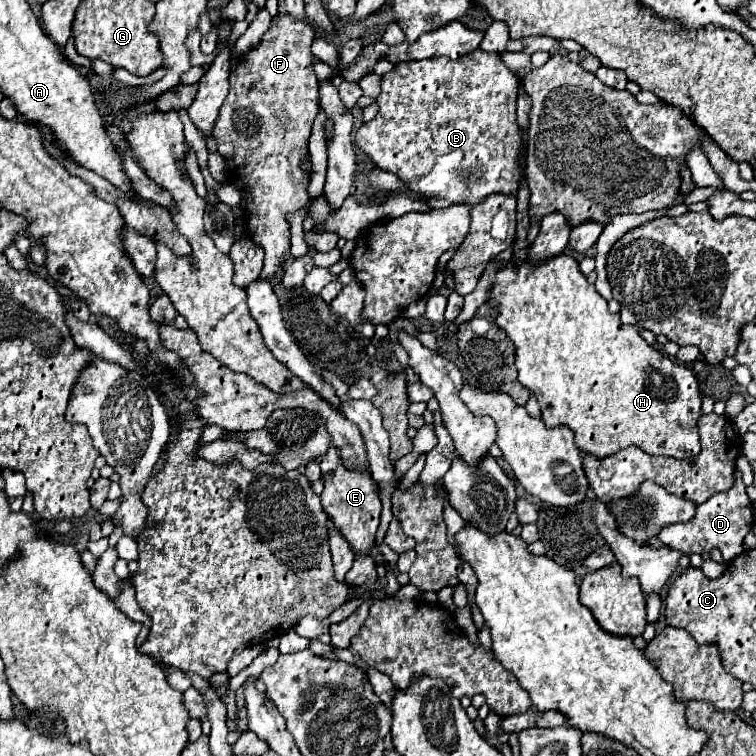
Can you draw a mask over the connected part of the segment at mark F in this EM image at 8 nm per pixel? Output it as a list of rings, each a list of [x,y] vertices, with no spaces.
[[[278,13],[274,25],[264,33],[262,41],[244,55],[242,65],[230,75],[230,93],[224,99],[218,119],[212,129],[218,153],[226,159],[228,167],[244,171],[228,171],[228,181],[240,189],[240,207],[244,209],[248,237],[266,251],[260,281],[266,281],[284,267],[290,255],[290,223],[288,217],[306,209],[306,217],[314,219],[320,229],[330,229],[338,237],[356,239],[376,219],[394,219],[408,211],[430,209],[420,199],[410,199],[404,193],[388,195],[380,205],[360,205],[348,195],[340,209],[332,209],[326,195],[312,199],[308,195],[310,173],[302,169],[302,153],[308,149],[312,123],[320,111],[316,75],[310,67],[310,43],[314,29],[306,21],[290,19]]]

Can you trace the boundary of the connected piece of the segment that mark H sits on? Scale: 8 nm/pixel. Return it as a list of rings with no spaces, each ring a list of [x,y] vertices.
[[[562,253],[556,257],[550,257],[546,261],[540,263],[530,263],[530,259],[526,259],[524,263],[516,265],[514,259],[506,261],[500,265],[500,269],[494,275],[494,283],[488,291],[488,305],[492,309],[498,311],[496,315],[496,325],[500,329],[506,331],[508,339],[514,343],[514,351],[516,351],[516,369],[518,369],[518,381],[532,391],[532,395],[538,399],[540,409],[542,409],[542,419],[548,427],[556,427],[556,425],[566,425],[576,433],[576,445],[578,449],[592,453],[594,457],[608,457],[624,447],[636,445],[642,451],[650,453],[650,455],[668,455],[668,457],[694,457],[700,453],[700,441],[698,441],[698,427],[696,427],[696,419],[702,415],[700,405],[702,405],[702,395],[698,389],[698,379],[692,373],[692,369],[688,365],[678,365],[674,363],[670,357],[666,357],[664,353],[660,353],[658,349],[654,349],[652,345],[648,345],[636,327],[632,325],[624,325],[620,321],[618,313],[610,313],[608,311],[608,301],[586,281],[586,277],[580,273],[578,269],[578,261],[570,255],[570,253]]]

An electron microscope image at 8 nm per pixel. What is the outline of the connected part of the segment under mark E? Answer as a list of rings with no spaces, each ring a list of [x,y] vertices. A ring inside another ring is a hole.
[[[330,447],[326,455],[318,459],[318,465],[322,469],[322,481],[324,481],[324,493],[320,495],[322,507],[328,513],[328,517],[334,519],[336,527],[342,531],[346,541],[352,545],[356,553],[368,553],[374,545],[374,535],[380,523],[380,511],[382,503],[378,497],[378,485],[374,483],[372,475],[362,471],[352,471],[344,465],[340,451],[336,447]]]

